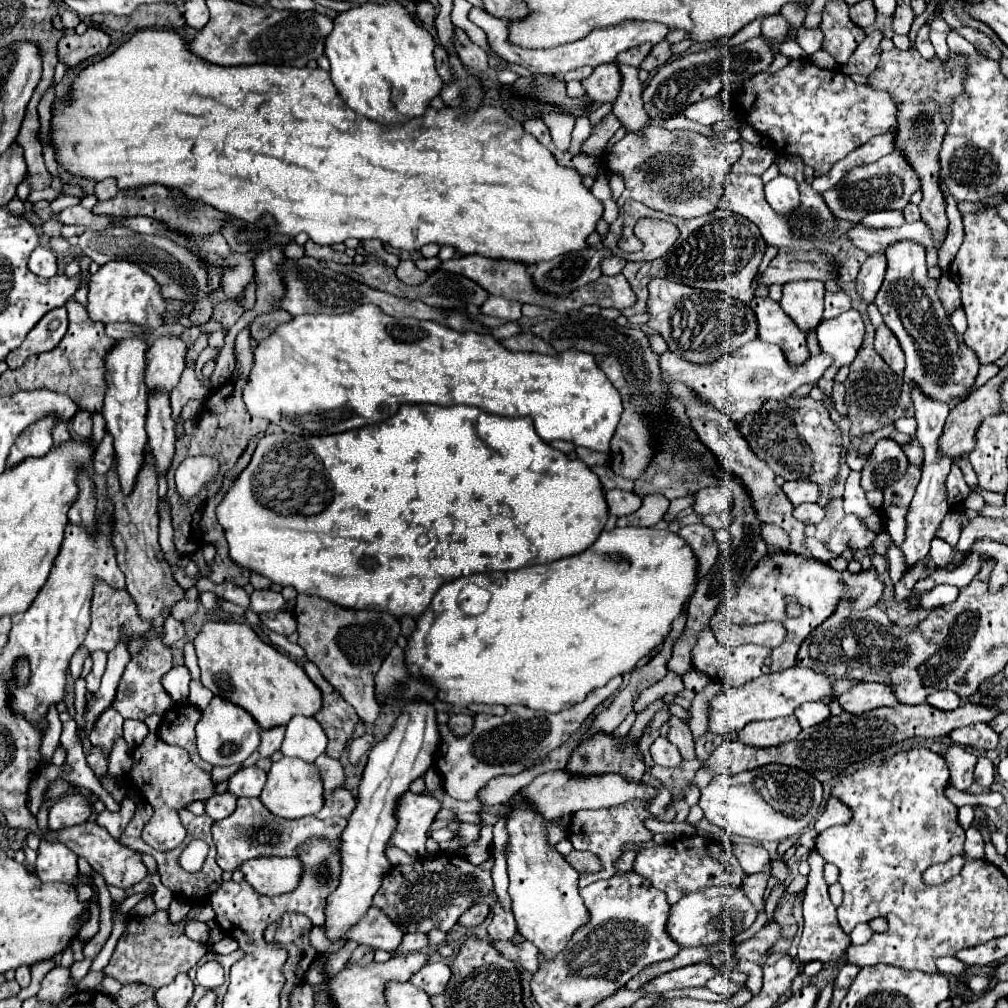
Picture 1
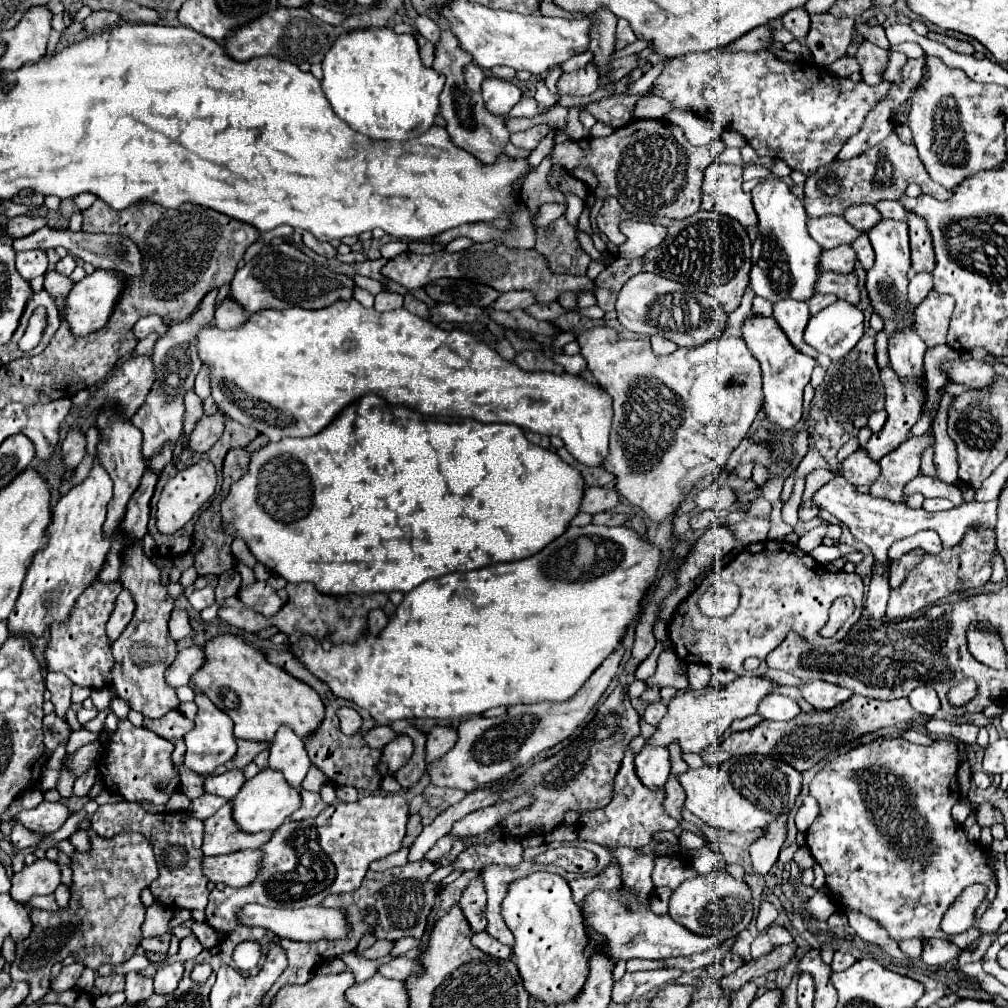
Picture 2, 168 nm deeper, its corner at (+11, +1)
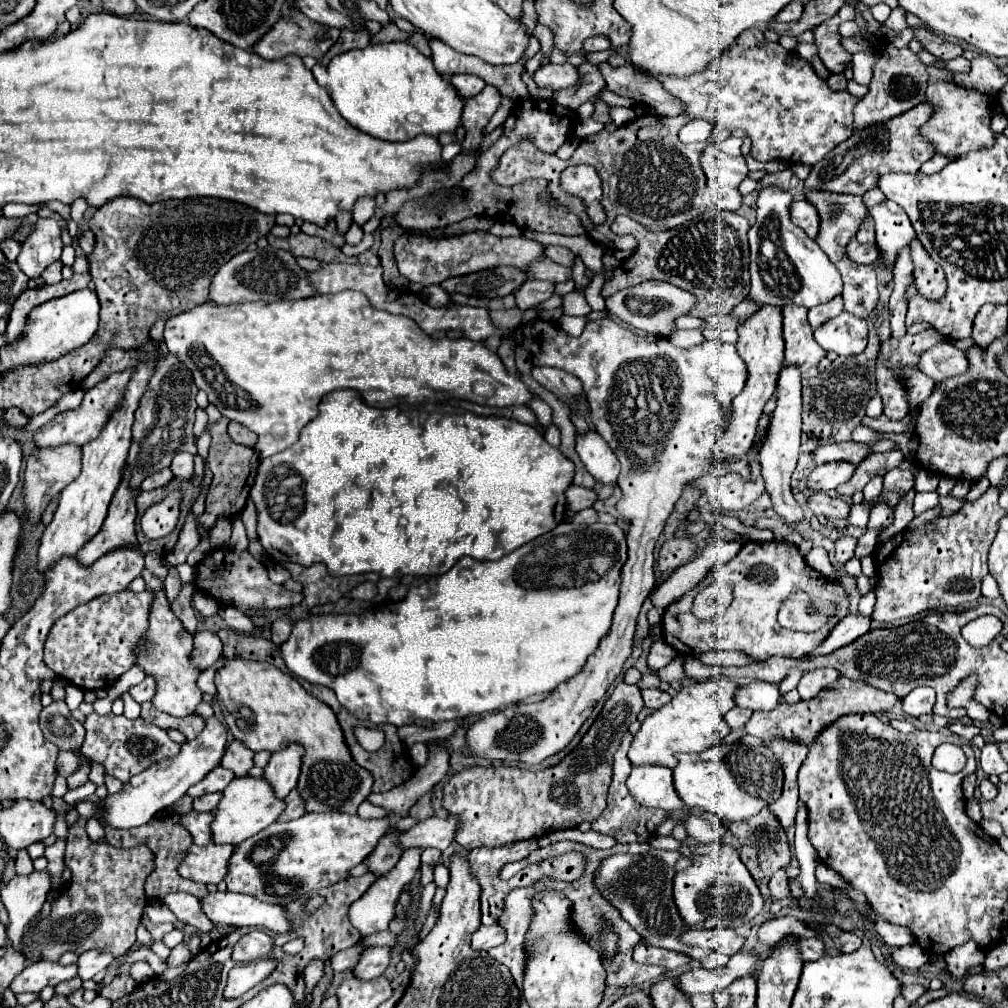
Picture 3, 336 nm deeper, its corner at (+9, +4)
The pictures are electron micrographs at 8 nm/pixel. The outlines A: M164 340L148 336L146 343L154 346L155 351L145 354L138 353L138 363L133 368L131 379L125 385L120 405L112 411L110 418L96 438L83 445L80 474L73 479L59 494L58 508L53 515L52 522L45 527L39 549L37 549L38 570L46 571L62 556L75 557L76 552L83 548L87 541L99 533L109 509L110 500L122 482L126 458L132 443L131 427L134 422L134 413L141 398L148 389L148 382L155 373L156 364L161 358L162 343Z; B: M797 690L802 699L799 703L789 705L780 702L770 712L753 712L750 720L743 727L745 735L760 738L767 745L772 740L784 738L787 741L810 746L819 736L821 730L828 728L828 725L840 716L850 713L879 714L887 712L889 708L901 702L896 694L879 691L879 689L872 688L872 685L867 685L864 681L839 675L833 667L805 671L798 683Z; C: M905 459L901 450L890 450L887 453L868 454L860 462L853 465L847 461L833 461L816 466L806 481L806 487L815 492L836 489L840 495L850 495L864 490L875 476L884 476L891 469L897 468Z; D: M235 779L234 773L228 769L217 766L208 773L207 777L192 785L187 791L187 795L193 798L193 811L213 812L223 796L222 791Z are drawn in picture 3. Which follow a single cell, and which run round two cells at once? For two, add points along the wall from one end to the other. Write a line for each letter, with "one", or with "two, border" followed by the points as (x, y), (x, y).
A: one
B: two, border (839, 675), (831, 685), (825, 687), (809, 699), (802, 700)
C: two, border (856, 465), (854, 472), (849, 478), (835, 488)
D: two, border (221, 792), (210, 792), (193, 798)

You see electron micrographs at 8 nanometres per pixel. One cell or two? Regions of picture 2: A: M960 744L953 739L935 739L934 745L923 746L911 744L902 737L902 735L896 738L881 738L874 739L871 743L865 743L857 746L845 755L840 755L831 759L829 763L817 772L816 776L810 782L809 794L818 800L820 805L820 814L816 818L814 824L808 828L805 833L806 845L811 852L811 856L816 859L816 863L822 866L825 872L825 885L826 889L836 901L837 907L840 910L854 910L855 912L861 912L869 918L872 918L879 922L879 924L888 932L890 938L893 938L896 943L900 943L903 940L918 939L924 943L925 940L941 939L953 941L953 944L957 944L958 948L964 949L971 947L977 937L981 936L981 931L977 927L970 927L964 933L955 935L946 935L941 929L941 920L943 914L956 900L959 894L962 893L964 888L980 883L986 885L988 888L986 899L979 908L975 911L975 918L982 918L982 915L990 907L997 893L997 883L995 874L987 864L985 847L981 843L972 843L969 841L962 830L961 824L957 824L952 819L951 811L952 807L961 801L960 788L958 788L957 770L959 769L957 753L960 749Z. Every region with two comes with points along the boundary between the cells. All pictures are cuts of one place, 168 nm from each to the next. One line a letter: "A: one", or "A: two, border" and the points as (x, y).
A: one

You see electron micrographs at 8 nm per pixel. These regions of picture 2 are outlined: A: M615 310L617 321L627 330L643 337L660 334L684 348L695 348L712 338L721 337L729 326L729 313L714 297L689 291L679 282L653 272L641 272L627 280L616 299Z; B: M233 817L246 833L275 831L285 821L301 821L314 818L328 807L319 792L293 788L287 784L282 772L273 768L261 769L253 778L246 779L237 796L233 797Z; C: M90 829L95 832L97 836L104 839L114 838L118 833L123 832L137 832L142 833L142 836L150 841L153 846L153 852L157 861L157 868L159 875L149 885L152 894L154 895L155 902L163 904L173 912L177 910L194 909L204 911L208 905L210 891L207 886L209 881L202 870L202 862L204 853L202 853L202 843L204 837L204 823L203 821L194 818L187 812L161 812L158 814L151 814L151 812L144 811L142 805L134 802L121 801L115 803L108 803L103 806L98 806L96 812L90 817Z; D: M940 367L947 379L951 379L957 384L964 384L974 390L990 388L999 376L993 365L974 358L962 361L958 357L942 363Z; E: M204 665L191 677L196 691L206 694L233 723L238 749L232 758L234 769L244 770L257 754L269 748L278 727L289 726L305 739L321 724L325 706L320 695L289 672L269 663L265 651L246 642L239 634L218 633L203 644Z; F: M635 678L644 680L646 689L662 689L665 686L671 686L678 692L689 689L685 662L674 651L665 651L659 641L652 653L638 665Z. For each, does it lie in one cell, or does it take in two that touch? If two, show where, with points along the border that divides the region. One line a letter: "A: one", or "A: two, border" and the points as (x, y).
A: one
B: two, border (300, 789), (301, 803), (288, 819)
C: one
D: one
E: two, border (237, 739), (266, 740), (270, 743)
F: two, border (664, 650), (657, 658), (655, 671), (644, 680)

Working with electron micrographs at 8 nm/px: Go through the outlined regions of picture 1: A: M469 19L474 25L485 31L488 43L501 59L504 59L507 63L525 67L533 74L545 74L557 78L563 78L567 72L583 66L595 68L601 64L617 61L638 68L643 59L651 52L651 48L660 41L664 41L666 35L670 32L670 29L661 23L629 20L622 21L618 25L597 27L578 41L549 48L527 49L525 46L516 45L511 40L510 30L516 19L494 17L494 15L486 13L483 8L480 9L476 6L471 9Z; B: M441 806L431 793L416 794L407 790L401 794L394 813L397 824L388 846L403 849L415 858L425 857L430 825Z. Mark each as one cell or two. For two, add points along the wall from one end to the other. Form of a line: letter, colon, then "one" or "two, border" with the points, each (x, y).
A: two, border (653, 46), (648, 41), (641, 42), (624, 50), (616, 58), (617, 60)
B: one

